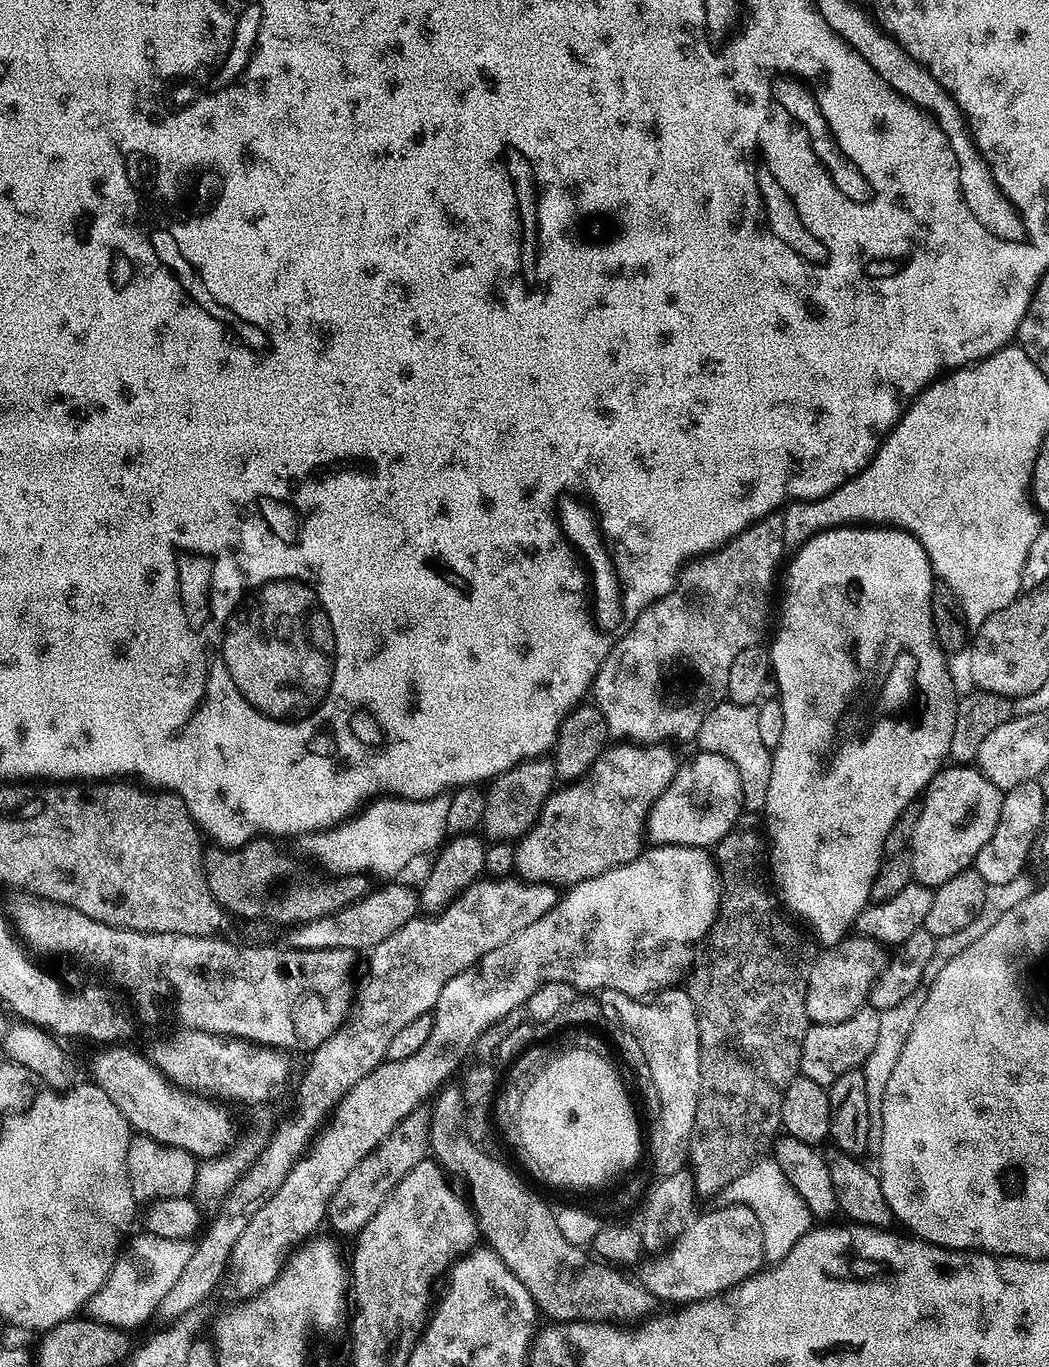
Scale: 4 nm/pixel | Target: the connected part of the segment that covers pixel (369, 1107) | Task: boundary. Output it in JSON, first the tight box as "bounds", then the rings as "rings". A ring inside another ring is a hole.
{"bounds":[230,844,720,1294],"rings":[[[665,844],[663,846],[649,847],[647,850],[641,851],[640,856],[634,858],[634,862],[606,870],[586,882],[571,885],[565,892],[568,893],[565,896],[563,893],[550,911],[542,914],[542,918],[538,918],[538,922],[530,922],[530,926],[526,926],[526,930],[518,930],[518,934],[514,934],[514,938],[510,938],[506,942],[502,942],[502,946],[482,954],[482,958],[478,958],[478,962],[474,962],[469,968],[462,970],[462,974],[454,974],[454,978],[450,978],[450,982],[446,982],[446,986],[442,986],[442,994],[438,994],[438,1002],[431,1013],[432,1029],[430,1030],[430,1036],[426,1038],[426,1042],[414,1054],[410,1054],[410,1058],[385,1059],[383,1064],[380,1064],[374,1070],[370,1070],[370,1074],[366,1074],[366,1078],[362,1078],[362,1082],[358,1082],[340,1098],[338,1105],[335,1107],[334,1113],[336,1112],[336,1114],[333,1116],[332,1121],[328,1125],[327,1123],[323,1125],[322,1131],[311,1141],[310,1147],[305,1151],[304,1155],[296,1161],[296,1165],[290,1170],[290,1174],[286,1174],[286,1182],[282,1182],[282,1186],[278,1186],[277,1192],[260,1207],[258,1214],[254,1214],[250,1218],[250,1222],[246,1222],[246,1230],[242,1230],[242,1234],[238,1237],[238,1242],[234,1242],[230,1276],[236,1279],[237,1286],[244,1291],[244,1294],[262,1288],[280,1273],[290,1251],[296,1245],[311,1237],[319,1229],[316,1227],[320,1223],[322,1225],[325,1223],[330,1198],[334,1198],[334,1190],[338,1190],[342,1178],[346,1178],[346,1174],[350,1174],[350,1170],[354,1170],[354,1166],[358,1166],[358,1162],[362,1162],[362,1158],[366,1158],[366,1154],[376,1148],[382,1138],[386,1138],[386,1134],[390,1134],[390,1130],[394,1130],[394,1126],[398,1126],[398,1122],[402,1118],[410,1115],[413,1109],[419,1107],[426,1096],[430,1095],[429,1097],[431,1097],[447,1081],[444,1079],[456,1067],[459,1069],[465,1063],[465,1061],[463,1062],[464,1055],[467,1052],[469,1055],[475,1049],[478,1034],[482,1034],[482,1030],[494,1026],[494,1022],[506,1018],[506,1014],[510,1014],[510,1010],[527,1005],[531,995],[543,984],[550,982],[572,984],[577,993],[580,994],[596,994],[603,989],[609,988],[610,990],[622,990],[622,994],[630,994],[637,998],[648,998],[655,993],[667,992],[668,989],[677,987],[687,977],[698,955],[698,945],[708,935],[708,931],[712,929],[712,924],[716,920],[716,912],[720,909],[720,873],[716,870],[715,859],[705,849],[689,848],[687,844]]]}

